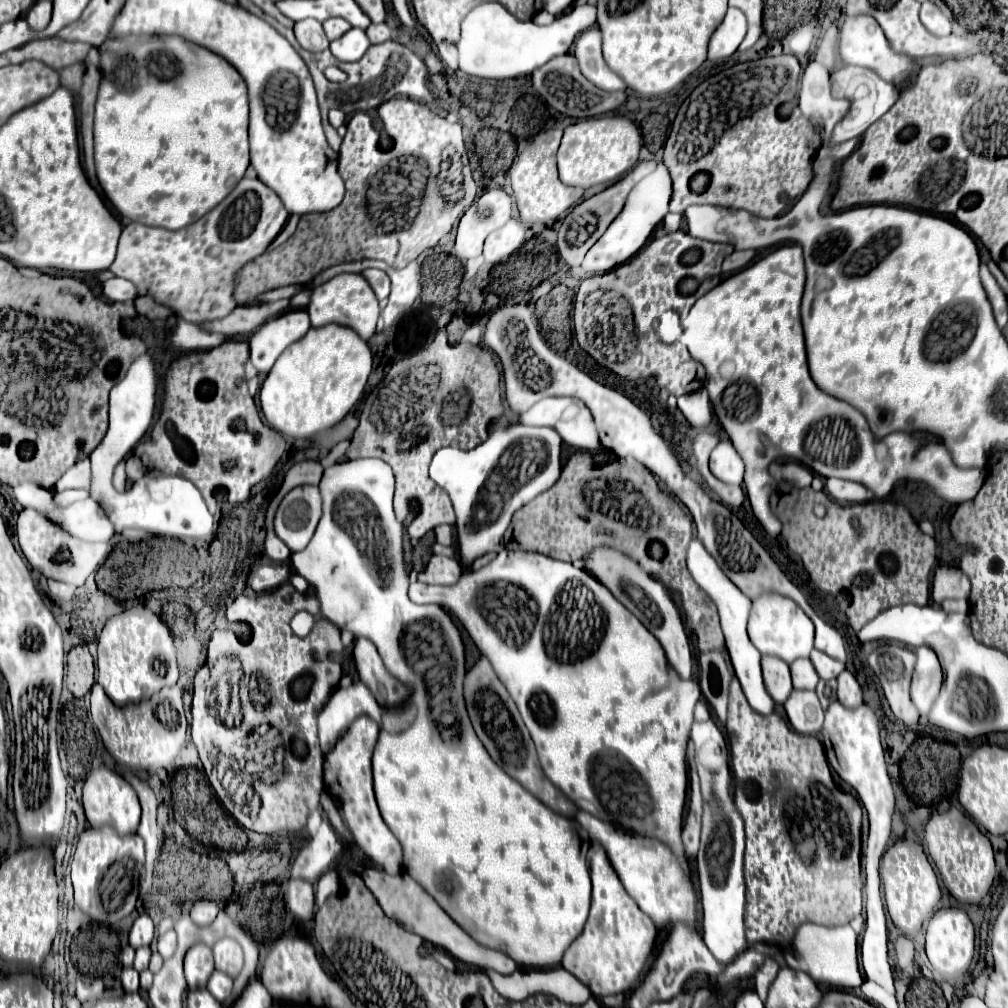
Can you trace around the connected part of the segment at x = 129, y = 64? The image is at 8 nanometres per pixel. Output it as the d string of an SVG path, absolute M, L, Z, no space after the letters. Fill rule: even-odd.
M124 36L106 40L100 48L100 86L96 96L96 114L94 114L94 160L96 160L96 174L98 182L112 202L112 206L126 218L146 224L146 226L160 226L166 230L180 230L188 224L194 224L204 214L208 214L214 206L218 206L232 188L240 182L246 168L250 164L248 124L249 100L246 84L238 70L224 60L222 56L214 54L208 48L192 44L180 36Z

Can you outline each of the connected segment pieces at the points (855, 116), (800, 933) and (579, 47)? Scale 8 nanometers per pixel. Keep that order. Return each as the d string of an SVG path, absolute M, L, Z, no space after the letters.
M844 66L840 70L836 70L832 76L832 96L834 98L848 98L850 100L850 110L848 114L836 124L834 128L834 136L832 136L832 144L850 140L854 136L860 136L866 132L866 128L870 124L874 124L882 114L886 114L894 102L898 100L900 90L888 82L884 82L876 72L872 72L870 68L860 68L860 66Z
M812 922L802 924L792 940L792 956L798 962L796 968L804 970L818 984L830 984L836 988L858 988L862 984L856 962L856 932L850 926L828 928Z
M596 26L584 30L574 42L574 56L580 62L582 74L602 90L608 92L626 90L624 80L616 72L612 72L604 62L600 46L602 46L602 32Z

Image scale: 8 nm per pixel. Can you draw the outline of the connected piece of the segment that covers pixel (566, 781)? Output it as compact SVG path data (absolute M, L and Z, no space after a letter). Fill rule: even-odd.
M504 548L484 568L464 572L454 586L412 582L408 596L414 604L440 604L456 614L516 702L536 744L544 774L580 810L596 818L608 816L608 812L600 808L596 792L592 792L592 776L588 776L592 768L588 768L588 764L592 764L592 756L604 752L604 748L608 748L608 752L620 752L620 756L640 772L640 780L648 784L648 812L644 812L644 816L632 816L628 830L668 844L690 876L680 828L688 786L686 746L700 688L696 682L676 676L660 642L608 588L568 562L538 552ZM568 580L578 580L594 594L594 602L606 620L600 644L590 656L572 664L560 664L548 658L542 628L550 606Z

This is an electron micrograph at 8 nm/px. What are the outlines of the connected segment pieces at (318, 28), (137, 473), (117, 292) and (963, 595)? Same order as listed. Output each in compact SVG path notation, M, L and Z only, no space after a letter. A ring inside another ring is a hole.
M300 20L294 24L294 34L298 44L308 52L320 52L328 48L328 38L318 20Z
M130 456L130 458L126 460L126 474L128 474L128 478L130 478L132 482L136 482L138 478L142 478L142 476L144 476L142 462L140 462L136 456Z
M110 278L102 282L102 294L108 300L114 302L124 302L124 300L134 300L136 298L136 288L132 282L124 280L124 278Z
M938 566L936 568L934 582L932 582L934 604L940 604L946 598L966 600L968 594L970 594L970 580L960 568L952 568L952 566Z

